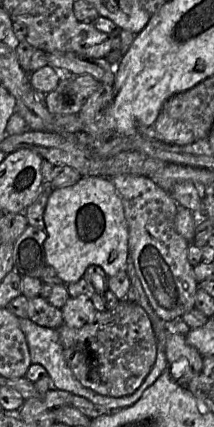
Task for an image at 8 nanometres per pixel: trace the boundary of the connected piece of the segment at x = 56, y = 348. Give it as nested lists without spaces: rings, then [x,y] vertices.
[[[20,318],[19,324],[28,343],[31,362],[33,364],[39,364],[46,369],[47,374],[50,376],[52,380],[53,388],[62,390],[62,391],[67,391],[74,395],[84,397],[94,404],[104,406],[113,411],[119,411],[123,408],[127,408],[135,404],[140,399],[143,392],[159,378],[159,376],[164,372],[166,368],[166,353],[164,351],[163,344],[157,343],[156,361],[151,371],[149,372],[149,374],[146,376],[145,380],[141,384],[141,386],[133,394],[128,395],[126,397],[109,397],[109,396],[101,395],[83,386],[75,377],[73,371],[71,370],[71,368],[69,367],[69,365],[65,360],[64,351],[60,341],[59,333],[56,329],[40,326],[34,323],[33,321],[31,321],[29,318]]]

